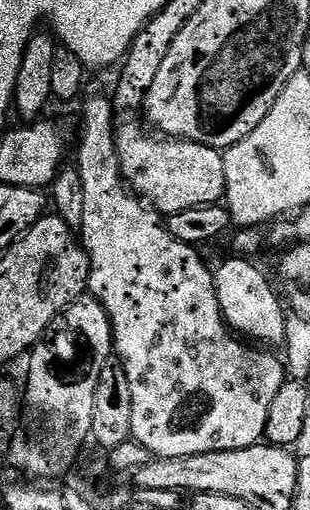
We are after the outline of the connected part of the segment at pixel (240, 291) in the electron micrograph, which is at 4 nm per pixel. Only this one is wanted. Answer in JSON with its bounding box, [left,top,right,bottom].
[214,255,288,347]

